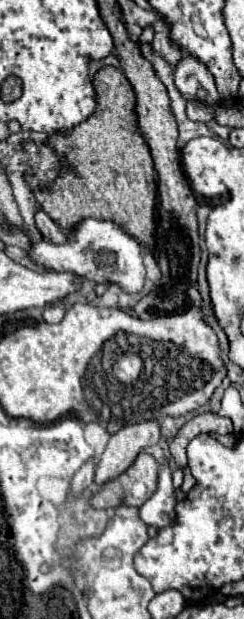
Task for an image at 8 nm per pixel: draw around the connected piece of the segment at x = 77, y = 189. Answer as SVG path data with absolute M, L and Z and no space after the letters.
M104 67L96 73L94 89L98 91L98 107L94 115L76 125L68 137L58 133L50 139L50 145L64 155L68 171L64 177L58 177L48 191L36 193L36 199L50 219L54 219L66 231L72 231L82 219L88 217L112 221L122 225L128 235L154 253L154 163L144 137L138 133L134 89L124 73L114 67Z

